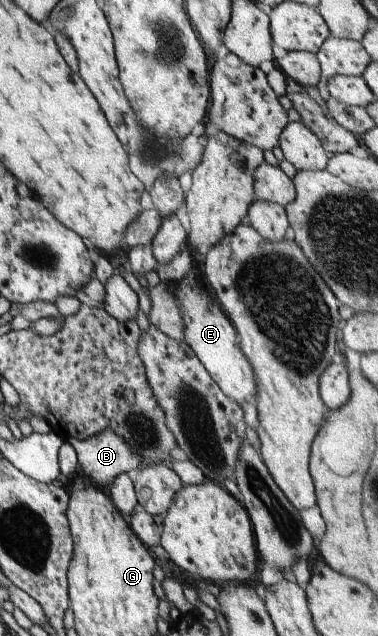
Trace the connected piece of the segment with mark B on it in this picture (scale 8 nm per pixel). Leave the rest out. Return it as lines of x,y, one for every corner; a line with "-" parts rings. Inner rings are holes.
111,429
86,440
71,437
67,442
77,451
79,475
104,490
115,481
115,477
140,465
139,453
135,453
123,437
111,433

